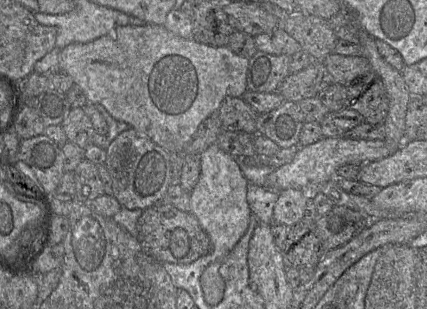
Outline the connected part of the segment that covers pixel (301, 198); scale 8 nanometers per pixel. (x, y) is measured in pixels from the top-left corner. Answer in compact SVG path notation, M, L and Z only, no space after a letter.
M299 189L279 191L279 196L274 206L272 224L291 227L301 222L309 198L311 198L311 195Z

